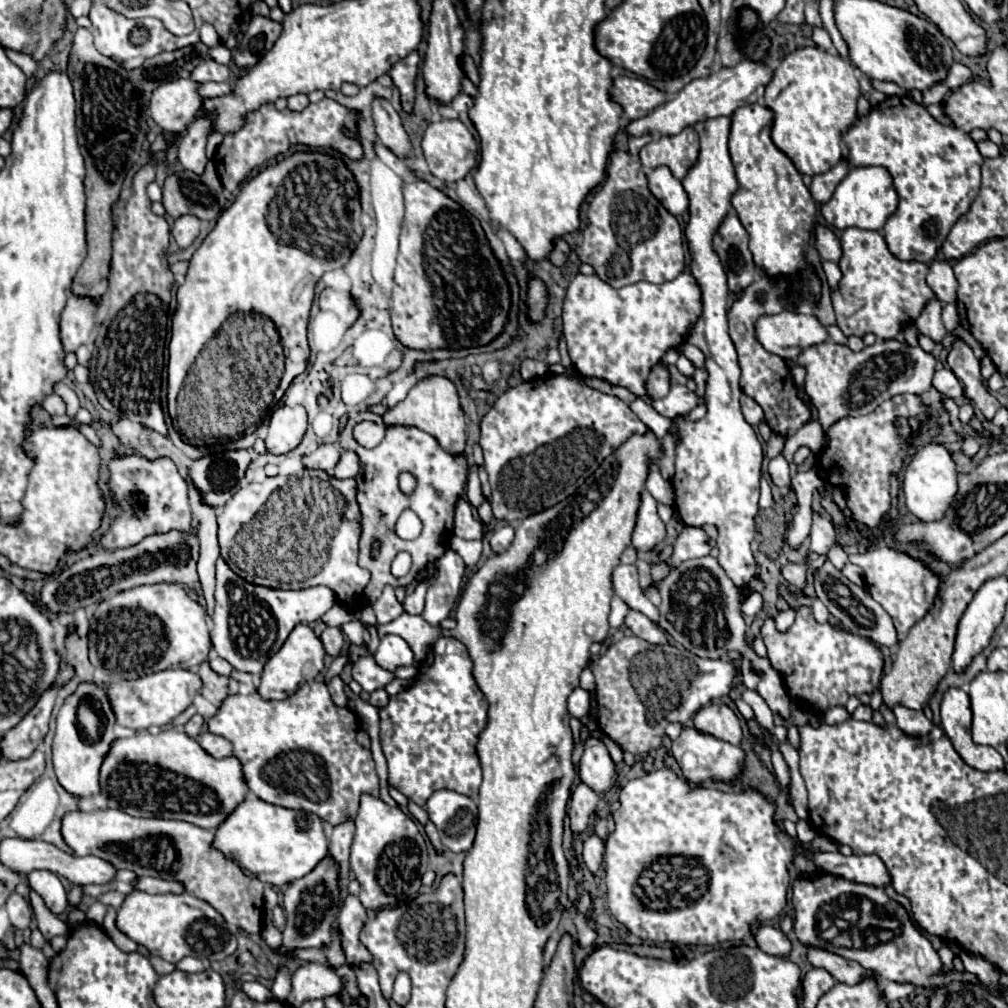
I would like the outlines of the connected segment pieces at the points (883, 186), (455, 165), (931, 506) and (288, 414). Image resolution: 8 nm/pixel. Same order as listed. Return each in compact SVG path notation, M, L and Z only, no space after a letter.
M858 166L850 168L846 178L838 184L830 202L822 206L822 216L826 218L828 224L836 226L838 230L856 226L864 230L882 232L884 224L896 212L896 208L898 208L898 192L894 188L892 174L884 166Z
M460 120L432 122L424 132L422 150L424 150L424 158L428 162L430 174L440 182L458 182L476 166L478 144Z
M924 444L916 450L906 466L902 490L906 496L906 508L924 522L938 520L948 510L954 494L956 494L956 466L950 458L950 452L940 444Z
M302 406L278 408L268 424L266 448L270 454L286 454L294 450L306 434L306 410Z

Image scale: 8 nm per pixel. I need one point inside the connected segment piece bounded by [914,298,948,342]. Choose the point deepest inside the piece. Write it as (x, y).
(929, 323)

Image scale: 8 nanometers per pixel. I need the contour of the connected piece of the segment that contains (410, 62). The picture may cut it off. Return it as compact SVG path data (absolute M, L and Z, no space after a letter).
M410 52L406 58L394 62L388 72L394 86L400 90L402 106L406 112L412 110L412 102L414 102L414 80L418 74L418 62L420 62L418 52Z

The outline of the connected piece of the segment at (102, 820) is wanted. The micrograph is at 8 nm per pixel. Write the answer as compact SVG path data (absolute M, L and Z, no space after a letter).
M104 810L104 812L70 812L62 820L62 836L66 844L74 850L76 856L98 856L110 862L114 868L132 870L136 876L154 876L162 880L172 880L184 884L184 890L194 894L196 898L208 902L214 910L218 910L224 920L246 934L260 934L262 932L262 918L264 918L264 884L258 878L252 878L242 872L242 868L226 858L220 850L212 846L214 832L194 826L190 822L178 820L164 820L164 818L134 818L122 810Z

